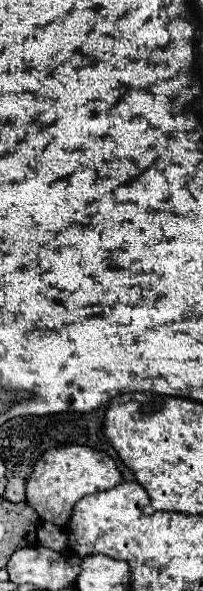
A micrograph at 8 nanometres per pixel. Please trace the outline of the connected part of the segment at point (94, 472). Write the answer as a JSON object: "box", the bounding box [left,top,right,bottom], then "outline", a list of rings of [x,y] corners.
{"box":[27,446,121,526],"outline":[[[59,446],[47,450],[37,464],[33,466],[33,474],[27,480],[27,504],[35,508],[35,512],[57,526],[65,526],[67,518],[71,518],[71,510],[77,500],[81,500],[87,494],[109,490],[115,484],[121,482],[121,472],[117,470],[113,458],[105,452],[93,450],[89,446]]]}

